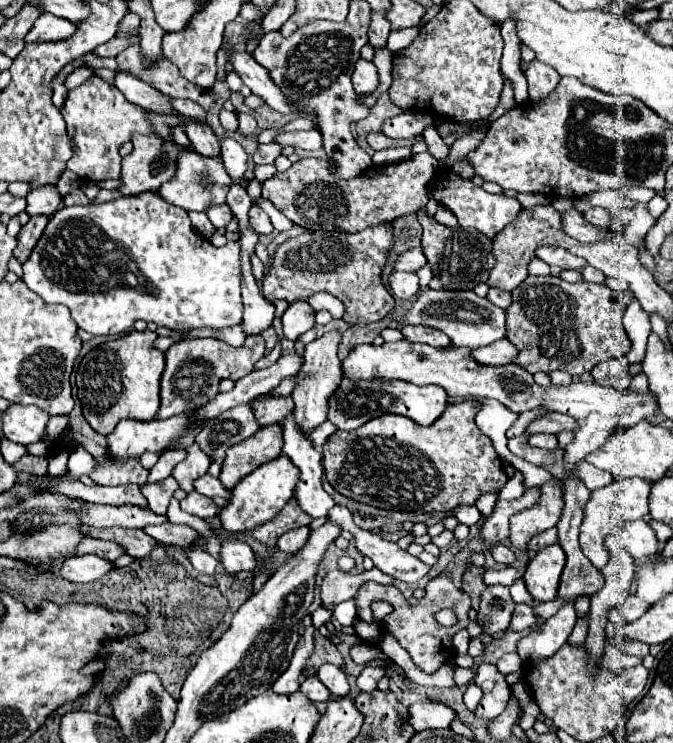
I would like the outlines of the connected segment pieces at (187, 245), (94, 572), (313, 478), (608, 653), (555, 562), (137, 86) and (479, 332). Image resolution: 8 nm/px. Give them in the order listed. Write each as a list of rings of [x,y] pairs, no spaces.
[[[154,191],[120,197],[104,205],[62,207],[50,217],[38,245],[22,267],[22,281],[34,293],[38,293],[46,303],[66,305],[78,327],[92,335],[128,333],[138,319],[176,333],[204,327],[220,331],[242,321],[240,243],[228,241],[222,247],[214,247],[192,229],[190,217],[184,209],[166,203]]]
[[[82,555],[82,557],[70,557],[60,567],[60,577],[74,581],[74,583],[90,583],[100,577],[104,577],[114,565],[106,559],[98,559],[96,555]]]
[[[294,411],[282,421],[284,427],[284,453],[300,469],[302,477],[296,485],[296,497],[300,507],[312,517],[328,517],[328,511],[336,505],[334,499],[322,489],[322,453],[306,439],[300,425],[294,419]]]
[[[606,633],[606,649],[604,649],[602,665],[604,665],[608,671],[620,673],[620,671],[630,669],[630,667],[640,665],[640,663],[642,663],[642,659],[632,657],[632,655],[626,655],[626,653],[620,653],[620,649],[614,645],[614,637],[612,637],[610,633]]]
[[[558,543],[546,545],[544,549],[534,553],[534,557],[530,559],[530,563],[526,567],[524,583],[536,601],[554,601],[556,599],[564,563],[566,563],[566,557]]]
[[[116,71],[114,75],[114,85],[124,93],[124,97],[134,103],[140,105],[144,109],[152,109],[158,113],[172,113],[178,115],[172,107],[170,107],[170,97],[162,95],[160,91],[156,91],[154,87],[150,87],[148,83],[144,83],[140,77],[132,75],[132,73],[124,73],[124,71]]]
[[[426,289],[412,303],[408,313],[394,321],[394,327],[402,329],[406,325],[424,325],[446,333],[456,347],[482,347],[506,337],[506,313],[494,307],[488,299],[478,297],[474,291],[434,291]]]

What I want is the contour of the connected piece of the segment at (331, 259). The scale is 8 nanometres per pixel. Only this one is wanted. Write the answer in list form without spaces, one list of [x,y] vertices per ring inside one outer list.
[[[390,223],[352,235],[338,231],[306,231],[304,235],[292,237],[276,247],[272,265],[262,279],[262,295],[268,301],[284,299],[292,305],[294,301],[308,301],[310,295],[324,291],[344,303],[346,323],[354,325],[380,321],[394,309],[394,297],[380,279],[392,241]]]

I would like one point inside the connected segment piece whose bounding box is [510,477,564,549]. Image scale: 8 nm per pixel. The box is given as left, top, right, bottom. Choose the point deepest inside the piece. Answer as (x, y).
(523, 526)

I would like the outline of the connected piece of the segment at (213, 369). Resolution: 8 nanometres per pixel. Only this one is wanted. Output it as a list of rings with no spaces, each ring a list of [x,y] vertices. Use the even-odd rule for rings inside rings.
[[[262,335],[246,337],[244,347],[236,349],[220,339],[184,339],[174,343],[166,351],[166,369],[160,377],[160,409],[156,419],[168,419],[178,413],[194,411],[206,405],[218,393],[218,383],[222,379],[238,381],[248,375],[256,361],[264,357]]]

